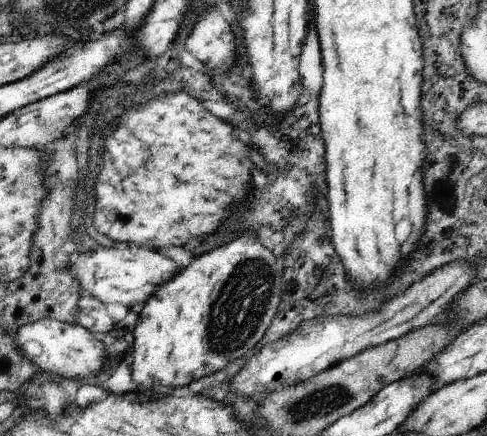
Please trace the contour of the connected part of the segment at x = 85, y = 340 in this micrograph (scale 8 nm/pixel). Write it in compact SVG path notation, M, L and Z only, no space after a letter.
M42 319L42 321L20 327L16 339L18 339L18 349L41 371L63 379L97 377L97 374L107 365L106 362L112 359L108 354L106 344L96 339L94 332L82 324L72 325L70 322L57 319Z

